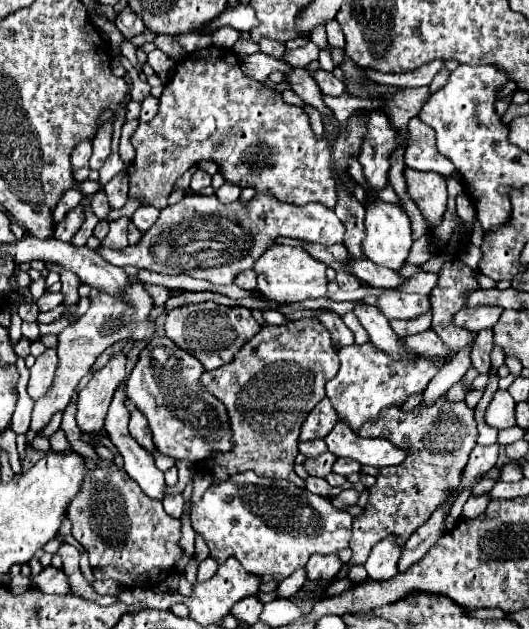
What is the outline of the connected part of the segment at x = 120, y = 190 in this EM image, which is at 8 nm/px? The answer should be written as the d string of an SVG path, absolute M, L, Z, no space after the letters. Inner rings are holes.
M120 171L116 177L112 177L104 185L104 193L106 193L108 203L110 203L112 209L124 207L124 203L128 199L128 173L126 171Z

